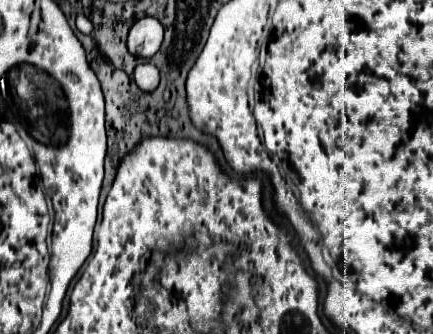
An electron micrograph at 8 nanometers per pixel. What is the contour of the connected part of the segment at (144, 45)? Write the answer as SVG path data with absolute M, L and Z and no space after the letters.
M143 16L137 20L127 36L127 48L139 60L149 60L163 42L163 26L157 18Z

